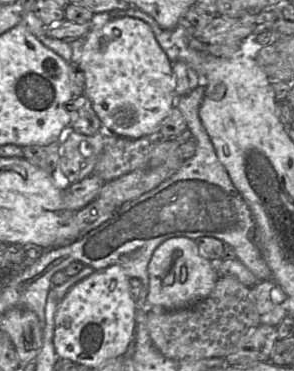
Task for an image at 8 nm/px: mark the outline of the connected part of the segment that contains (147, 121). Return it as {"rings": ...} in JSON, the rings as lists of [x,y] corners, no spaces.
{"rings":[[[125,16],[110,19],[101,27],[93,27],[83,40],[77,62],[85,77],[84,95],[91,101],[104,131],[131,139],[158,134],[163,120],[175,106],[175,76],[172,62],[147,23]]]}

